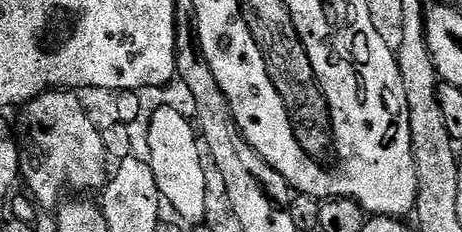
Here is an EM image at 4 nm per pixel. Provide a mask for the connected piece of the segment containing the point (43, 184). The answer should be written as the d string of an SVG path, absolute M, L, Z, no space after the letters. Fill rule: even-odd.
M49 90L47 92L41 92L39 96L34 100L29 100L27 104L23 105L22 111L24 112L20 116L20 132L18 128L18 147L20 150L20 176L22 180L28 183L28 188L32 191L32 196L41 204L44 208L55 209L57 205L61 203L69 194L92 194L95 190L103 189L106 183L106 172L104 176L104 162L106 163L106 155L103 148L103 138L101 136L101 129L95 122L91 121L87 117L86 110L83 109L82 102L79 101L77 93L72 90Z

